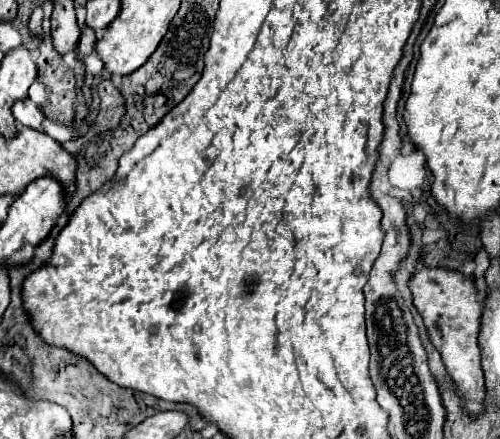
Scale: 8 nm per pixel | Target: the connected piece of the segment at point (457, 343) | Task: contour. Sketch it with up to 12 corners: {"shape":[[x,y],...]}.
{"shape":[[474,277],[410,281],[430,339],[474,413],[484,393]]}

